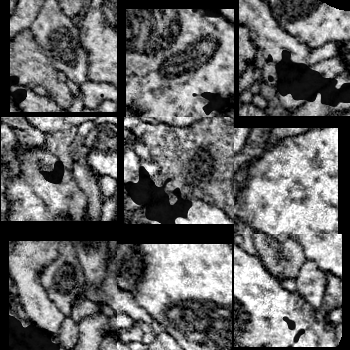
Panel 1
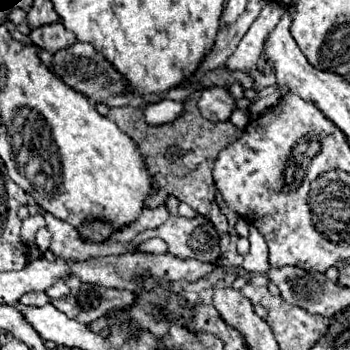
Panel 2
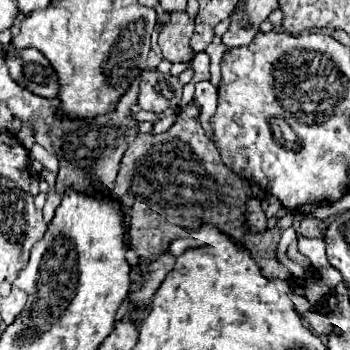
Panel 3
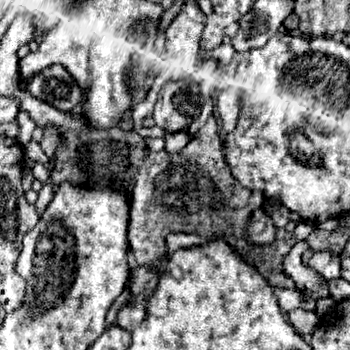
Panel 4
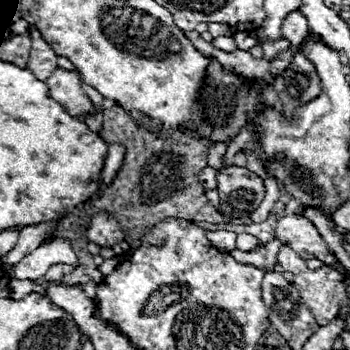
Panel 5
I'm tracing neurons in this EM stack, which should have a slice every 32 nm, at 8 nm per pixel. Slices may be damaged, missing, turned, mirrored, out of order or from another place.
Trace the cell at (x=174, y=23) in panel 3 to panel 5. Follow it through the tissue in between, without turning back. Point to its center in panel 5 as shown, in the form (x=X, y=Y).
(x=293, y=230)

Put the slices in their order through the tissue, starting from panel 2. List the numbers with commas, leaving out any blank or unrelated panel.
2, 1, 5, 4, 3

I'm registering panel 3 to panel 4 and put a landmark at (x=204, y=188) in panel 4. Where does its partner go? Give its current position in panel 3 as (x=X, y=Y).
(x=191, y=175)

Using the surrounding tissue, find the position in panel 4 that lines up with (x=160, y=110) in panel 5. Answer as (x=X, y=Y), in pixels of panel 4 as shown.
(x=124, y=213)

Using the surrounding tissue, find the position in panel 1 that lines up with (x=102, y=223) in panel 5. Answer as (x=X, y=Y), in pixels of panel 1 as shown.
(x=234, y=138)

